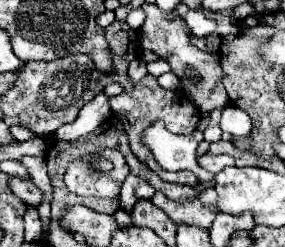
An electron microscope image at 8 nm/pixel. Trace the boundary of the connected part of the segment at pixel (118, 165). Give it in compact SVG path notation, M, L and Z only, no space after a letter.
M104 149L104 157L112 161L112 171L104 173L84 173L84 159L76 159L68 165L68 171L64 175L66 187L82 197L100 197L100 199L112 199L116 201L120 195L120 185L128 177L130 169L116 149Z

